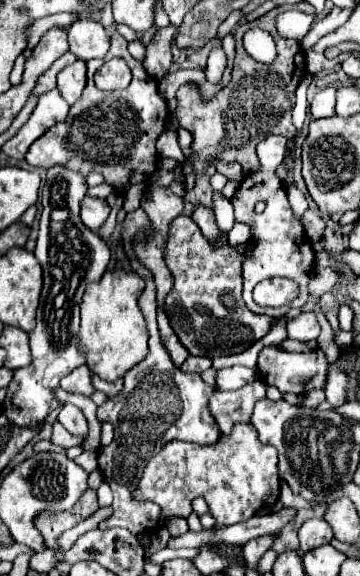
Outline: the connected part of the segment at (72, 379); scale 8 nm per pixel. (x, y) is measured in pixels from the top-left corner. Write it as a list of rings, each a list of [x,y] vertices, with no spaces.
[[[79,366],[75,370],[71,370],[63,380],[61,380],[61,388],[73,394],[85,394],[91,396],[95,392],[93,384],[91,384],[91,370],[87,366]]]

